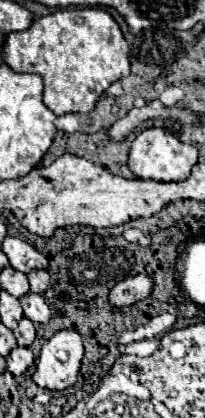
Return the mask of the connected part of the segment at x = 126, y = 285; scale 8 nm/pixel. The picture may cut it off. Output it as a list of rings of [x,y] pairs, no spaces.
[[[140,273],[134,277],[126,277],[110,289],[110,305],[114,307],[134,305],[136,301],[146,299],[152,293],[152,287],[154,287],[154,281],[148,275]]]

